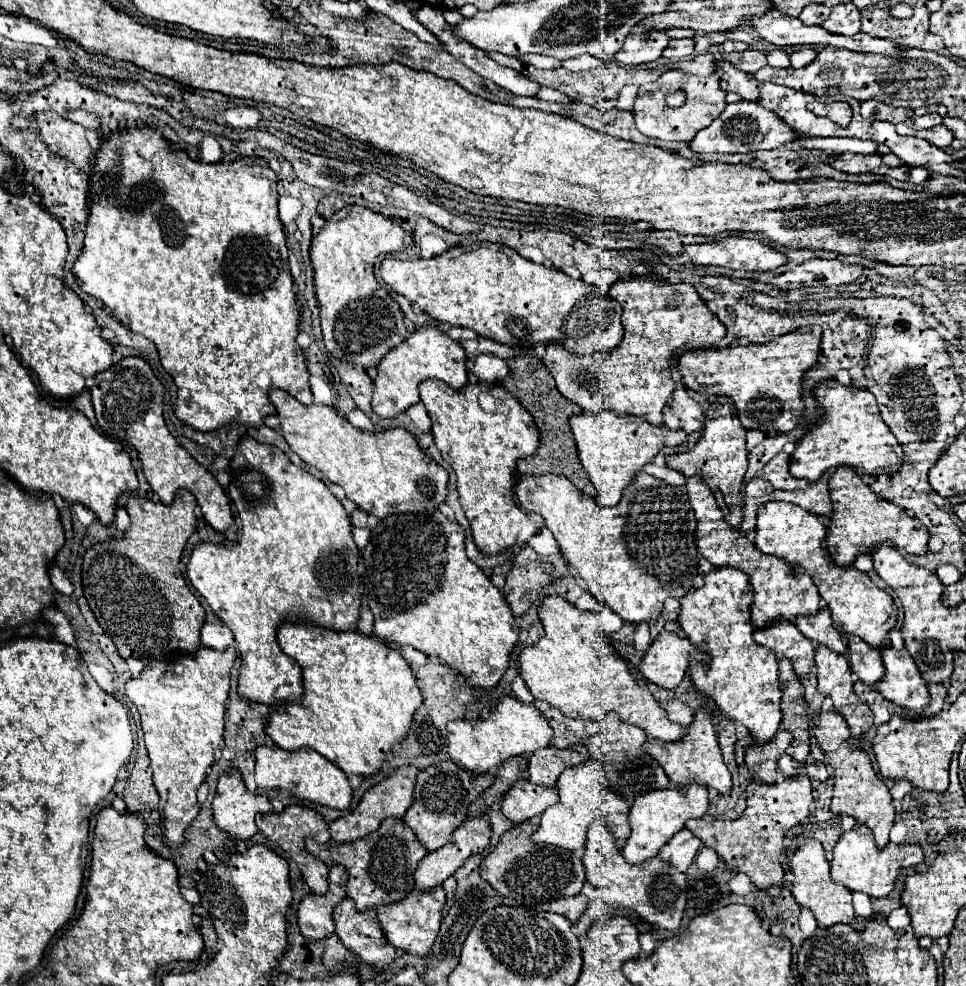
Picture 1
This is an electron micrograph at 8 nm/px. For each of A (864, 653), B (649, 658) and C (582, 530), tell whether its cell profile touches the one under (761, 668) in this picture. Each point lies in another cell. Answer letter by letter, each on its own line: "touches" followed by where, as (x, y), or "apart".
A: apart
B: touches (692, 642)
C: touches (689, 592)

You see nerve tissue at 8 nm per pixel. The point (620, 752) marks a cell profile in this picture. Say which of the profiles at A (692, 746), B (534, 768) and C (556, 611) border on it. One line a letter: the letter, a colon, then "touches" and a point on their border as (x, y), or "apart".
A: touches (657, 762)
B: touches (588, 750)
C: touches (621, 719)

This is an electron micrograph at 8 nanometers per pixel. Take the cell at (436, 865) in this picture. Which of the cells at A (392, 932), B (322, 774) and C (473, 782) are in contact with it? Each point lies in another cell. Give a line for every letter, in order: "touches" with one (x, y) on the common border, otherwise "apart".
A: touches (428, 889)
B: apart
C: touches (450, 837)

